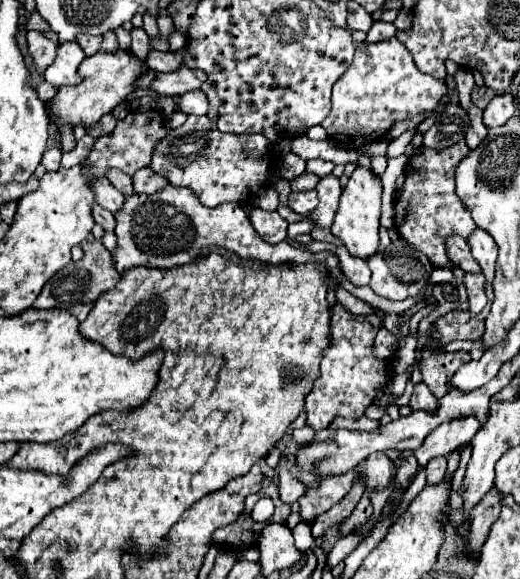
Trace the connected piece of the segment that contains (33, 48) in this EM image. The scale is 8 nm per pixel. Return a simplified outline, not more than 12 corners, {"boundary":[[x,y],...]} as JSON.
{"boundary":[[39,31],[27,33],[27,51],[43,75],[57,45]]}

